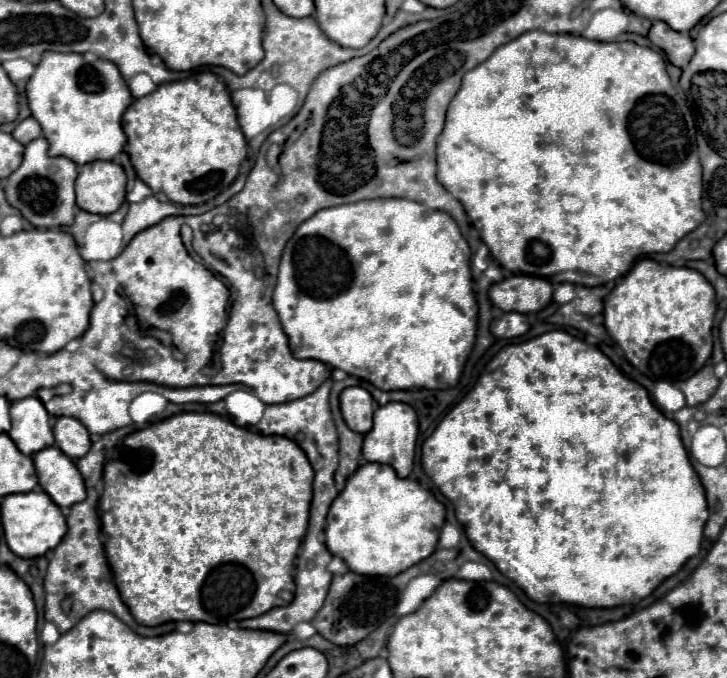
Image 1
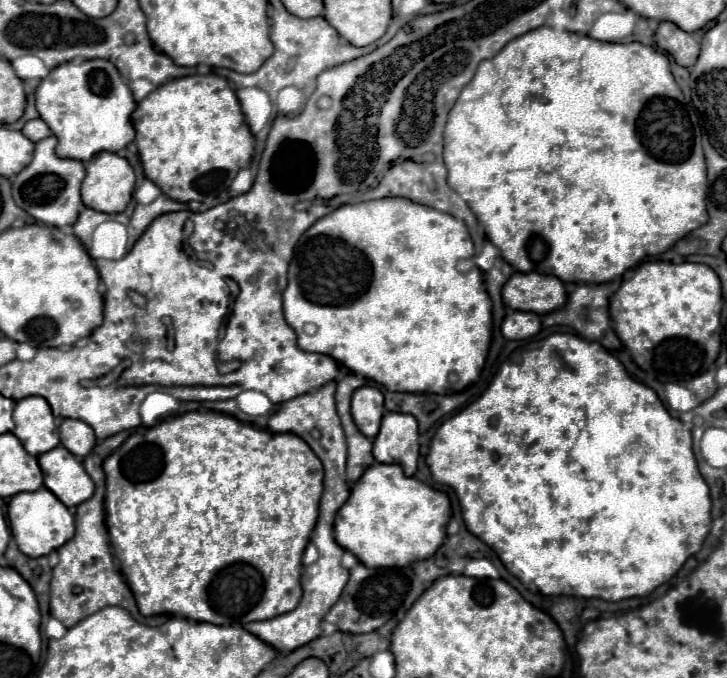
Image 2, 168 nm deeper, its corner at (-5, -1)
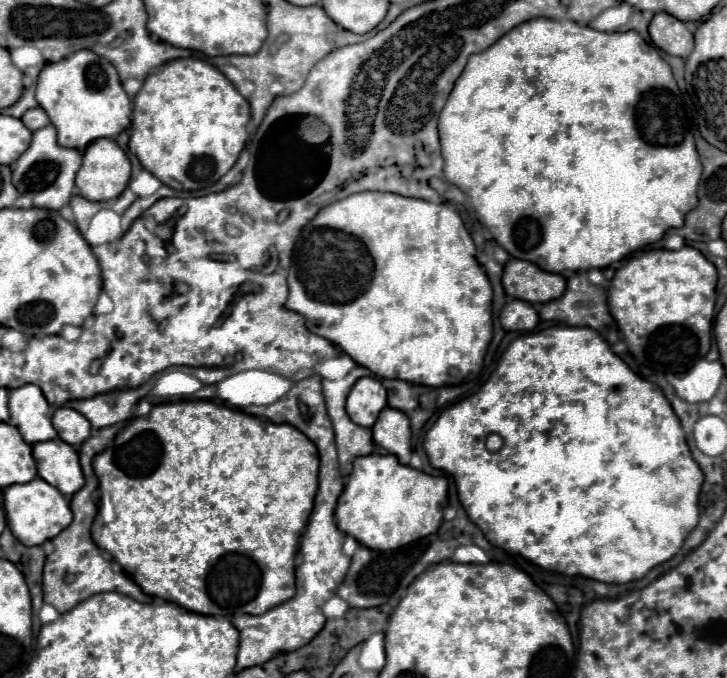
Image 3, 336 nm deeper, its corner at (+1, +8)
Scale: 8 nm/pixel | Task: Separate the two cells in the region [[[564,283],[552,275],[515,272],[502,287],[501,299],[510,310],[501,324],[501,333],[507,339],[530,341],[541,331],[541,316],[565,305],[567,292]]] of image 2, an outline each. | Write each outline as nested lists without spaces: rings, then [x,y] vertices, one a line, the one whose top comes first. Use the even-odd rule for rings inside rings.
[[[515,272],[502,287],[501,299],[506,309],[543,316],[565,305],[564,283],[552,275]]]
[[[510,310],[501,326],[501,333],[507,339],[530,341],[541,331],[541,316]]]

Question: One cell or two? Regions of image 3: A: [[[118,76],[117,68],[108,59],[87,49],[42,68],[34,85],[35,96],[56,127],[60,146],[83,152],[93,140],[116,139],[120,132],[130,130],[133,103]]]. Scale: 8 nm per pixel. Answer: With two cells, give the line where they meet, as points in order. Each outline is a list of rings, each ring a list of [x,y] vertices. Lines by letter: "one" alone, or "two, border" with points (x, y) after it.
A: one

